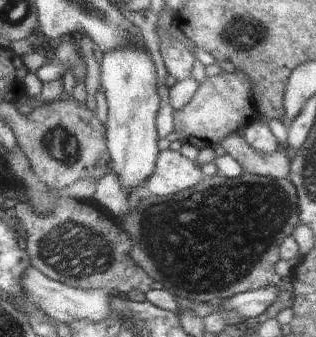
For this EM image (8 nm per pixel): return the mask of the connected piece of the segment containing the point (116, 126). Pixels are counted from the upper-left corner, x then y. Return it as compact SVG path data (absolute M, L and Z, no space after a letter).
M129 38L127 44L119 44L117 48L105 52L100 64L100 88L109 105L105 144L121 186L130 192L135 186L145 185L155 170L155 160L160 152L156 132L160 107L156 67L143 39L135 44L135 40L129 42Z

